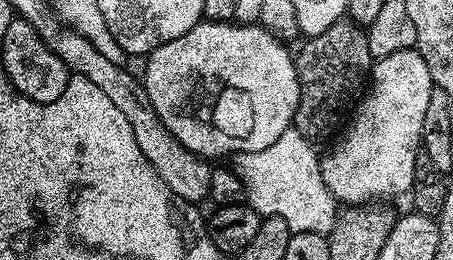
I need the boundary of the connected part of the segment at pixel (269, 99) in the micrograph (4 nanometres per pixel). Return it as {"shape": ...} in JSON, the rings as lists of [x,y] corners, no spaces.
{"shape":[[[200,21],[195,27],[189,29],[181,37],[161,45],[156,51],[146,56],[145,63],[147,68],[143,71],[142,94],[145,96],[145,102],[156,118],[162,123],[163,128],[190,154],[196,155],[203,161],[212,161],[219,159],[222,155],[238,156],[245,151],[260,151],[269,149],[273,141],[293,127],[295,114],[298,111],[299,98],[302,93],[302,85],[299,83],[299,71],[296,67],[296,56],[287,48],[288,44],[281,41],[280,36],[267,29],[263,25],[254,23],[239,23],[236,21]]]}

